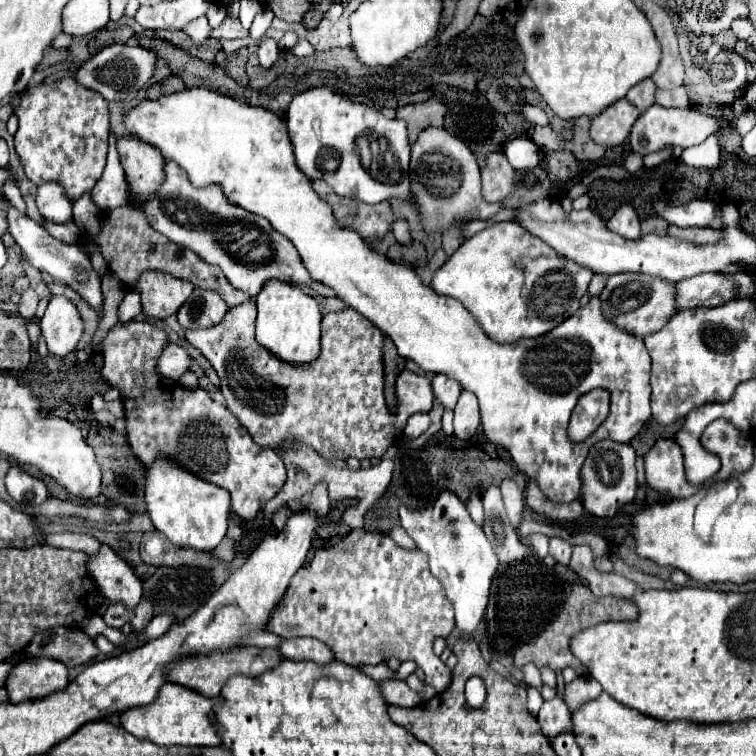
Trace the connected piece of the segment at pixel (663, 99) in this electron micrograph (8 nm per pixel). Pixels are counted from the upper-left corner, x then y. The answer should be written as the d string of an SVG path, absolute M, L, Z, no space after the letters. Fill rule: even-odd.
M678 86L672 90L656 90L654 100L668 108L684 108L688 106L688 92L686 92L686 86Z

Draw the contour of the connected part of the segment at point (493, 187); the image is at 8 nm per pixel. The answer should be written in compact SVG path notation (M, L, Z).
M498 150L488 152L486 154L486 166L482 170L482 196L484 196L484 200L486 202L502 202L508 196L512 196L514 188L516 188L514 176L516 176L516 170L508 164L508 160L502 152L498 152Z

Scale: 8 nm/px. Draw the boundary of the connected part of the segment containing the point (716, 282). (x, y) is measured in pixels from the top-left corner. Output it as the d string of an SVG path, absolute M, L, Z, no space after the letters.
M698 274L684 278L674 284L676 288L676 310L696 306L716 306L728 302L732 296L732 280L720 274Z

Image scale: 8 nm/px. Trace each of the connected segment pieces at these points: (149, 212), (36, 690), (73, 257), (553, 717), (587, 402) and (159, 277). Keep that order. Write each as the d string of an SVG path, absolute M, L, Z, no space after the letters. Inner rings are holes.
M166 162L164 188L160 188L160 196L156 196L156 200L152 200L144 212L160 234L184 248L194 250L206 264L218 266L236 290L242 290L252 298L260 292L264 280L272 278L290 284L304 284L320 296L336 296L332 288L310 278L294 244L276 232L266 218L232 204L218 184L196 188L178 164Z
M28 658L14 666L6 680L10 702L40 700L68 686L68 668L50 658Z
M8 206L8 222L10 222L10 234L14 236L16 244L20 246L20 250L26 256L30 266L38 268L40 272L50 274L54 280L58 280L66 286L70 286L74 292L78 292L88 302L88 306L92 310L102 314L102 308L104 308L102 280L94 272L94 268L90 264L90 258L86 256L86 252L82 252L82 248L78 244L64 244L64 242L54 240L42 226L38 226L28 216L22 216L14 206Z
M558 696L554 700L542 704L536 720L548 742L554 742L556 736L560 736L564 732L572 732L572 714Z
M596 388L582 394L576 402L576 408L568 424L568 438L576 444L584 442L596 432L596 428L600 428L600 424L608 418L608 412L610 412L608 390Z
M144 272L134 286L134 290L142 294L144 316L154 320L164 320L176 314L178 308L192 296L194 288L196 286L192 286L192 282L172 278L164 272Z

